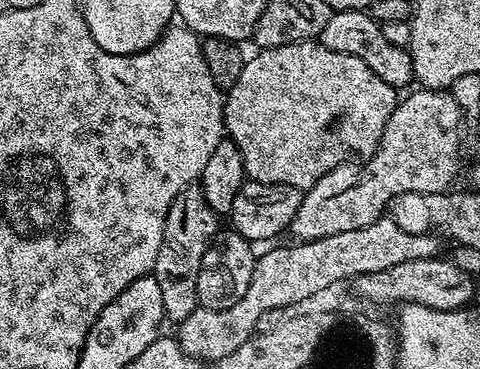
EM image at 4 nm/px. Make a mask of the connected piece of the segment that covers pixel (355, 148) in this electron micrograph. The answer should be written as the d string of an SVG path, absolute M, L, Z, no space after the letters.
M318 41L266 47L255 53L257 55L253 59L251 56L245 62L242 77L238 77L238 81L234 81L234 85L227 88L224 101L224 129L227 138L231 139L238 153L242 155L244 173L251 182L285 183L307 189L313 187L323 175L330 173L335 167L343 167L353 161L366 161L379 149L386 121L390 121L390 113L394 113L398 102L398 91L397 88L386 85L386 81L382 81L382 77L378 77L378 73L374 73L374 69L370 69L366 61L362 61L359 57L350 57L350 53L334 53L334 49L326 49L326 45Z

